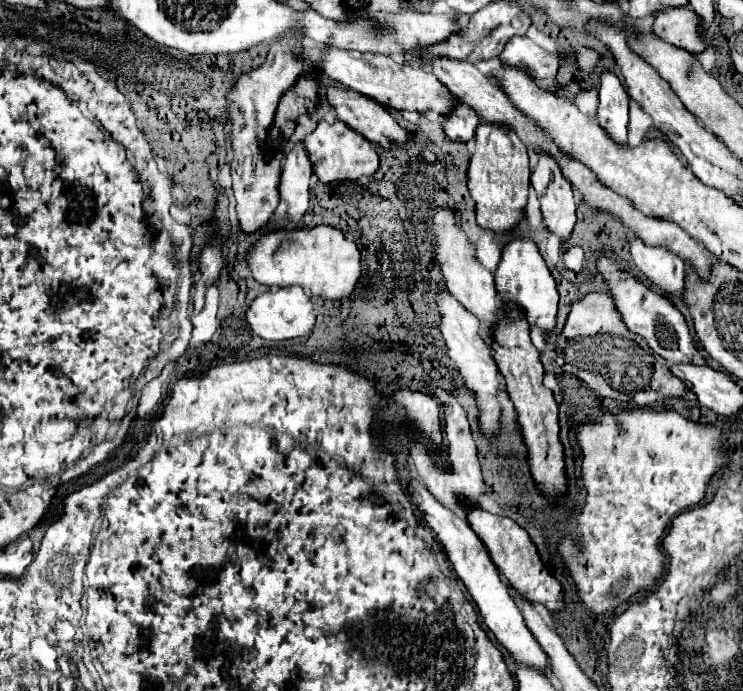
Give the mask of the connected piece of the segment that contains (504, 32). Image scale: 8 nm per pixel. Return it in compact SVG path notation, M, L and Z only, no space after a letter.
M496 1L490 3L488 7L476 11L472 15L470 25L460 33L460 35L452 35L448 39L448 43L438 43L438 45L430 45L428 49L420 51L418 55L410 55L404 53L404 59L408 65L424 65L424 63L434 63L436 59L448 57L448 59L460 59L460 61L468 61L468 63L482 63L482 61L492 61L496 59L502 51L504 45L510 37L514 35L524 35L530 27L530 17L528 13L524 13L518 5L514 3L506 3L506 1Z

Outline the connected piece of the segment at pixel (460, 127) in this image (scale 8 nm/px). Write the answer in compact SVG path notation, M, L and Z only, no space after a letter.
M456 107L456 113L452 113L446 123L444 123L444 131L450 139L456 139L456 141L462 141L462 143L468 143L474 139L476 135L476 127L480 125L480 117L476 115L476 111L472 111L470 107Z

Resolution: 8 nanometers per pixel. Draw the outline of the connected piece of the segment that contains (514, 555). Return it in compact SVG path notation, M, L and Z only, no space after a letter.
M468 509L468 521L474 529L474 533L480 537L480 541L486 545L494 565L498 567L500 575L504 579L508 579L508 583L524 597L528 599L528 603L534 603L536 605L542 605L548 609L548 613L556 615L560 613L566 603L564 603L564 591L562 591L562 585L552 577L552 573L546 569L546 565L542 563L540 555L538 555L538 549L534 547L534 543L530 541L528 533L518 525L514 523L512 519L508 517L498 517L498 515L492 515L484 509Z

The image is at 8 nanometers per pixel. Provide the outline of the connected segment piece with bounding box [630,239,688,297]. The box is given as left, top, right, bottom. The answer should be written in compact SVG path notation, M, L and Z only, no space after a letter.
M634 239L630 243L630 253L636 267L666 297L684 295L688 271L678 255L672 255L660 247L646 247L644 243L640 243L640 239Z

